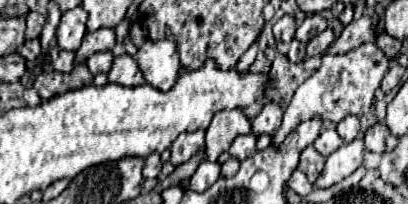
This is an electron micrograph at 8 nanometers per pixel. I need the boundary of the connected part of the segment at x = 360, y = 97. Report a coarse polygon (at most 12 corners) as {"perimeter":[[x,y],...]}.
{"perimeter":[[374,44],[324,54],[270,146],[302,120],[366,114],[390,66]]}

